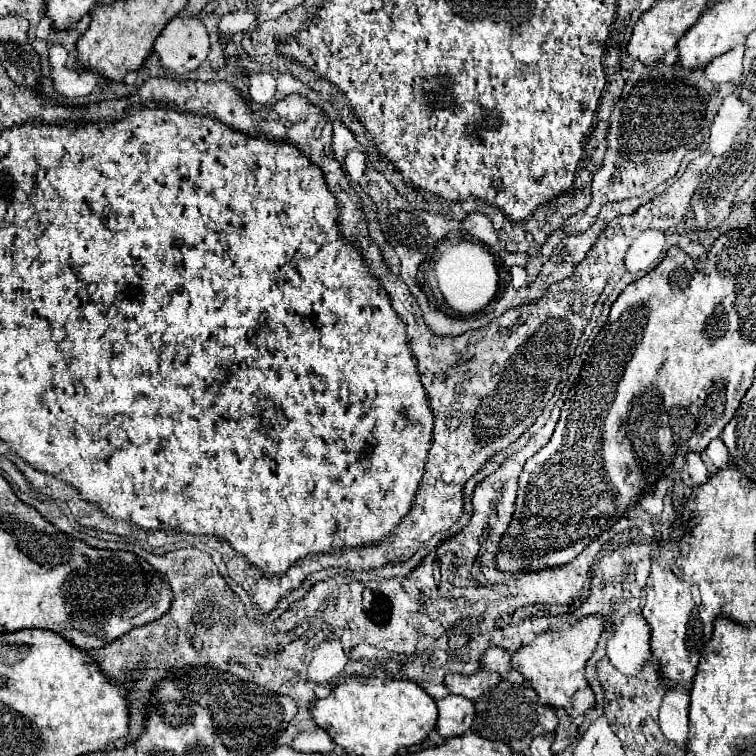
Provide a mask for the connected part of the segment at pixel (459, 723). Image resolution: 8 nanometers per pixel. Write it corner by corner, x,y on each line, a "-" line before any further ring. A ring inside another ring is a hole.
448,695
444,699
438,699
436,707
436,733
440,737
456,737
472,727
472,701
466,697

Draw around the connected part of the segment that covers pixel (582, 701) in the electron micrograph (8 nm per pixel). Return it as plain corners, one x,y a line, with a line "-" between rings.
584,617
584,621
576,621
572,627
558,627
556,631
538,633
536,637
528,637
520,647
512,647
512,669
520,671
522,677
530,683
538,693
538,701
548,707
562,707
570,717
580,717
588,709
592,709
594,693
584,679
584,667
602,633
602,617

